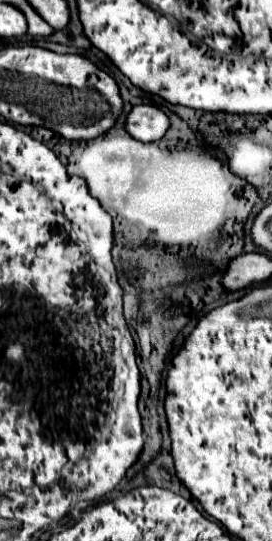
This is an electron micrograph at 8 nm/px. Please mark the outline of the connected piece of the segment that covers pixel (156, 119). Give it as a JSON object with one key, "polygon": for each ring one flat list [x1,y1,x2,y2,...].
{"polygon":[[137,105,125,119,125,131,145,143,159,141,169,127,169,119,163,111,153,105]]}

